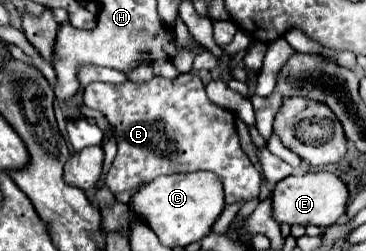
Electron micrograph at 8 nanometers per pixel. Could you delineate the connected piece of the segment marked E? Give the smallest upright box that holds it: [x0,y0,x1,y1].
[271,171,347,227]

